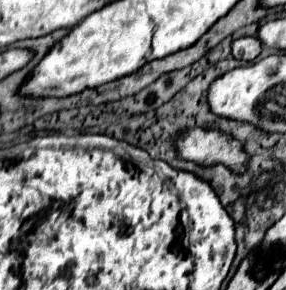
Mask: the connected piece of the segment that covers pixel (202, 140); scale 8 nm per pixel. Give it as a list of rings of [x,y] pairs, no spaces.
[[[193,128],[187,130],[187,134],[177,140],[177,144],[179,154],[183,154],[185,160],[193,160],[205,166],[221,162],[235,172],[245,170],[247,154],[243,152],[243,146],[223,132]]]

